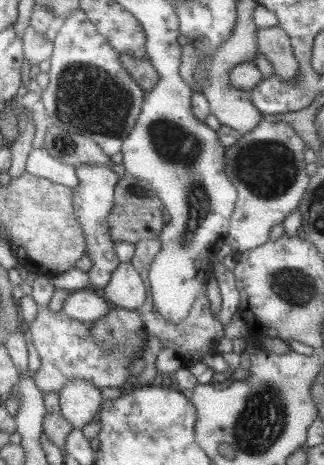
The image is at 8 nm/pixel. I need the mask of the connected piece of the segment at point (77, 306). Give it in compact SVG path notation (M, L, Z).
M80 289L66 297L61 309L70 318L88 324L106 314L110 306L111 304L104 297L96 295L91 289Z

